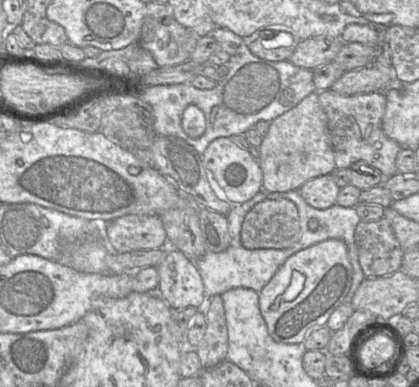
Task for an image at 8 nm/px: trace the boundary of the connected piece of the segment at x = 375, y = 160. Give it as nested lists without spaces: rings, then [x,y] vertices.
[[[332,90],[319,91],[319,103],[328,120],[336,169],[347,169],[357,162],[365,162],[379,170],[385,178],[398,173],[396,157],[402,146],[388,138],[382,129],[382,119],[386,108],[385,92],[372,92],[356,95],[341,95]]]

